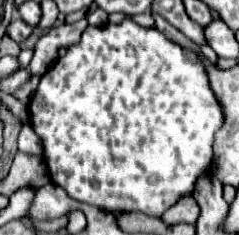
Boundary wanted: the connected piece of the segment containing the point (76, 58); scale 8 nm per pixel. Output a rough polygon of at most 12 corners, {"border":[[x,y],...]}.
{"border":[[88,26],[30,102],[52,182],[162,216],[222,110],[194,52]]}

